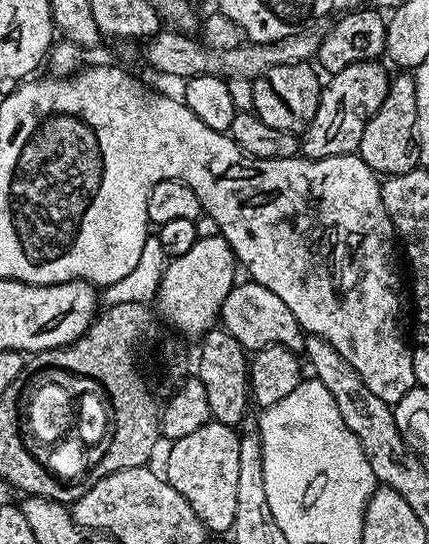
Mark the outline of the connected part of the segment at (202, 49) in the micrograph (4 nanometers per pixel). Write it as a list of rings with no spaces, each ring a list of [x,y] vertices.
[[[163,29],[153,36],[145,44],[146,59],[159,71],[162,75],[175,75],[181,81],[189,81],[195,79],[198,75],[216,75],[225,80],[232,78],[244,78],[251,81],[258,79],[266,71],[272,69],[273,66],[288,65],[289,63],[305,63],[313,60],[318,53],[318,44],[320,42],[319,32],[314,29],[307,29],[301,31],[299,35],[293,35],[287,39],[281,39],[275,43],[251,43],[249,41],[243,42],[241,47],[236,49],[220,49],[219,51],[212,50],[211,47],[206,46],[200,42],[193,34],[183,33],[173,29]]]

